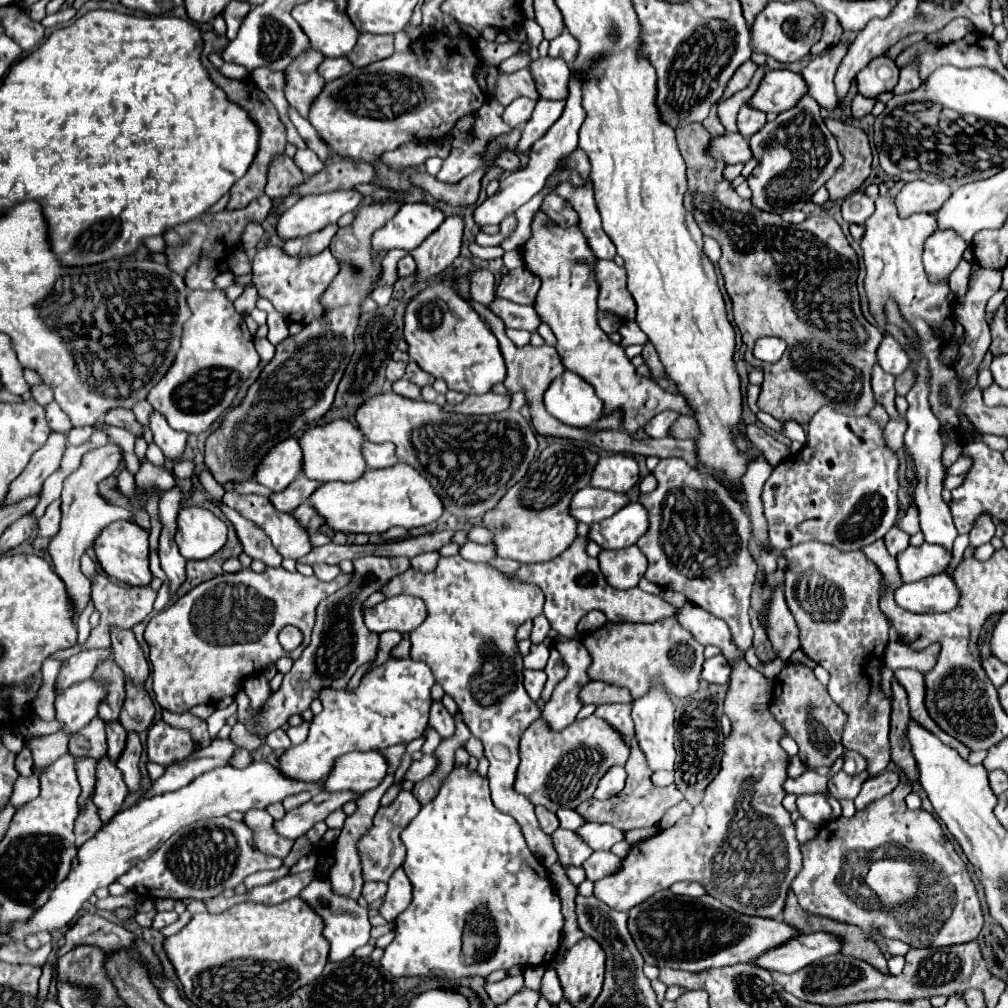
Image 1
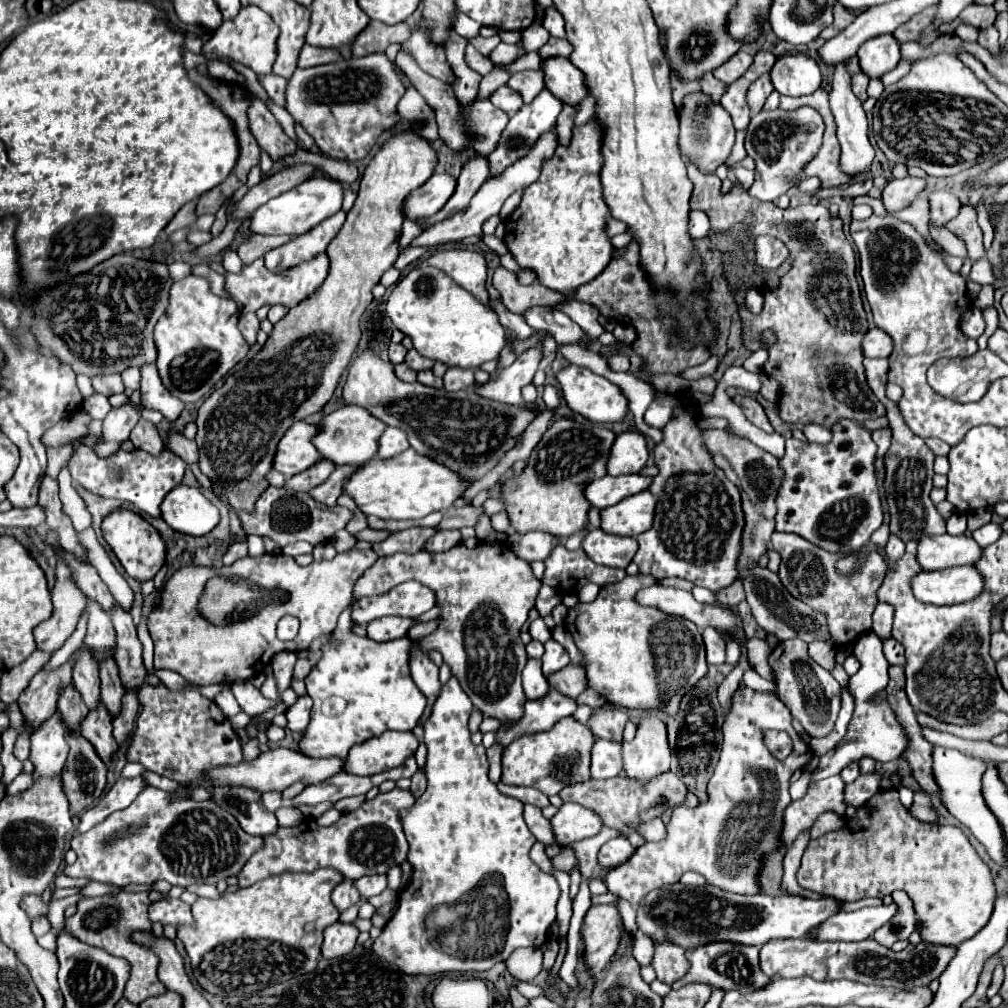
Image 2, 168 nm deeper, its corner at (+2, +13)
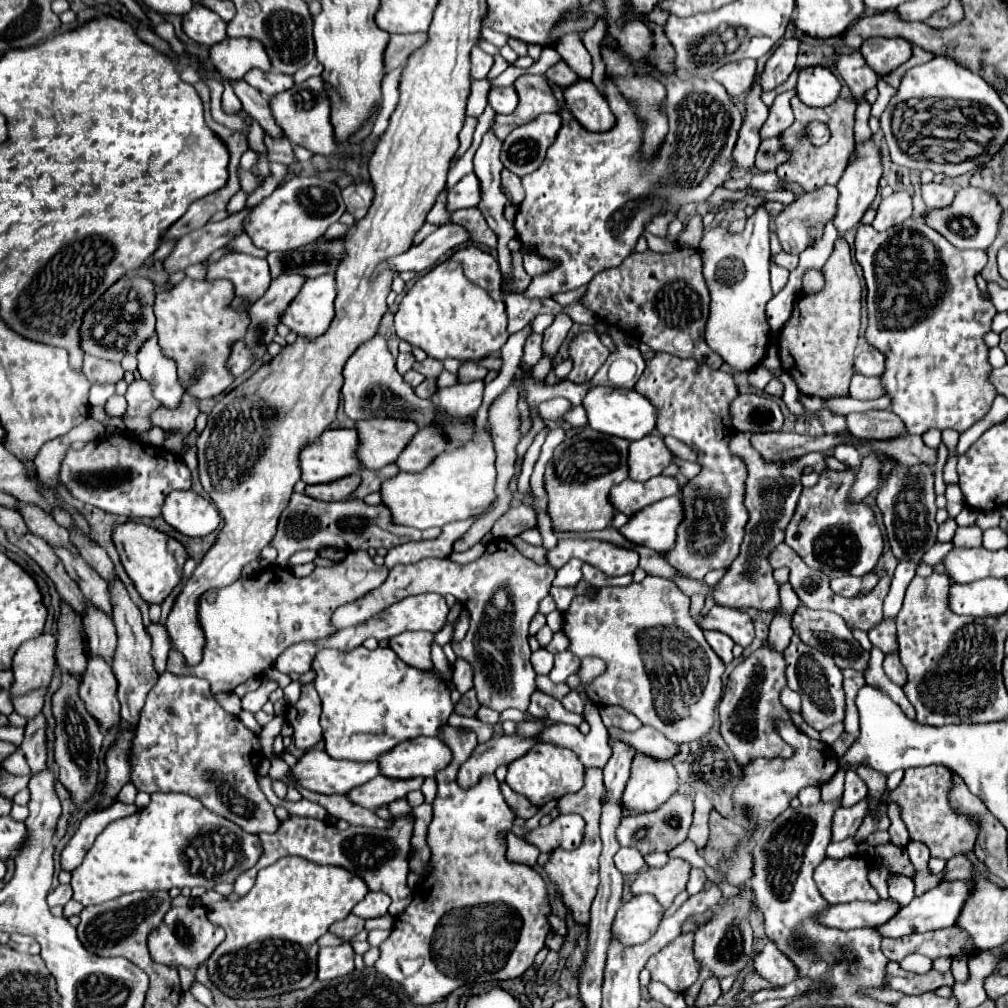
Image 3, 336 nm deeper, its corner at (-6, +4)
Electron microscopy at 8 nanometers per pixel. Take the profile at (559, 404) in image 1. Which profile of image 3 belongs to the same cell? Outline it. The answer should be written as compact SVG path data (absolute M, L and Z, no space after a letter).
M609 386L591 388L583 400L583 406L587 408L589 426L593 430L607 432L611 436L619 436L629 442L641 440L643 436L651 434L657 422L657 408L653 406L653 402L649 402L649 398L641 396L639 392L627 388L609 388Z

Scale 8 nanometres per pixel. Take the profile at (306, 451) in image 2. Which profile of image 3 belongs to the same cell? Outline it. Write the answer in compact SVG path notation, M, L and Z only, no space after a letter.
M325 430L317 442L305 446L301 450L301 480L307 484L323 484L323 482L333 482L343 476L357 474L361 470L361 464L357 460L357 444L359 436L357 430Z

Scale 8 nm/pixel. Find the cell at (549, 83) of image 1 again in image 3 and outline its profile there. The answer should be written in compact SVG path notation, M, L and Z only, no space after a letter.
M577 80L563 94L571 114L579 120L583 128L591 132L607 132L613 128L615 116L595 84L589 84L587 80Z

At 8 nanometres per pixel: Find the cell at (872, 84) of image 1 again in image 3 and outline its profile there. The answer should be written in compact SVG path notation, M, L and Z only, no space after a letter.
M869 38L865 44L861 44L861 54L867 60L867 64L879 74L885 76L899 64L907 62L911 58L909 40L901 38Z

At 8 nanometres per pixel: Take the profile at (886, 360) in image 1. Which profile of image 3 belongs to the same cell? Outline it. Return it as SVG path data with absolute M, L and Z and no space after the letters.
M875 348L861 352L855 360L855 370L863 376L881 376L883 368L885 368L885 356Z

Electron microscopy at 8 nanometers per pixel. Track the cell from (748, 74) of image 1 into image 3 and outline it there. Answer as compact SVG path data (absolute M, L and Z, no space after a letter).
M741 60L741 62L725 64L713 74L713 78L725 86L729 96L737 98L751 88L753 78L755 78L755 62L753 60Z

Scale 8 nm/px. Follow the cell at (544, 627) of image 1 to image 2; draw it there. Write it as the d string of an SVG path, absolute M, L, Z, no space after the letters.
M541 587L539 595L537 595L537 605L535 605L535 609L539 611L541 617L547 617L547 615L551 615L553 607L559 605L559 603L561 603L561 595L557 595L553 589Z

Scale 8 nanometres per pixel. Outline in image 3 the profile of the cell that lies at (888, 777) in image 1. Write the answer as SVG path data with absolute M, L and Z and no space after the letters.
M861 800L851 808L843 808L843 806L837 808L837 812L833 814L831 842L841 842L845 838L851 838L857 832L865 814L867 814L867 800Z

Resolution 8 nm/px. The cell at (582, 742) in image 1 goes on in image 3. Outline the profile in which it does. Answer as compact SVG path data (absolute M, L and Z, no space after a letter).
M535 744L525 756L509 764L505 782L511 786L513 792L523 794L531 804L541 808L549 800L557 800L565 794L579 792L583 788L583 764L567 748L559 748L553 744Z

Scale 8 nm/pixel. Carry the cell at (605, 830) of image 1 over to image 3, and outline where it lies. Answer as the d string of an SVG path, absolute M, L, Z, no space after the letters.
M577 814L557 816L547 826L537 826L535 830L523 834L523 840L537 846L539 852L551 852L557 846L573 850L581 844L585 830L585 820Z

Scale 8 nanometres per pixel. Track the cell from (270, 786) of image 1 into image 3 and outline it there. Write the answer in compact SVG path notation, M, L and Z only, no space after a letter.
M325 750L305 752L293 768L299 784L319 794L349 794L355 786L361 786L381 774L379 762L353 762L337 760Z

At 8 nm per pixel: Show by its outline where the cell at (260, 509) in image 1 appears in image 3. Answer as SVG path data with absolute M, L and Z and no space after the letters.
M293 494L287 510L283 512L277 534L271 540L271 546L277 548L279 558L275 560L275 566L289 568L289 558L299 550L321 550L327 546L335 546L347 552L355 550L369 550L369 548L393 548L401 546L411 540L431 540L441 534L439 528L431 530L415 530L405 528L401 524L393 524L393 518L389 518L389 508L385 504L369 506L363 500L347 500L347 502L321 502L307 494Z

